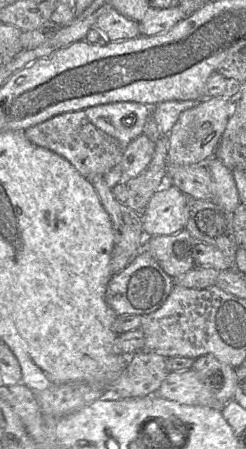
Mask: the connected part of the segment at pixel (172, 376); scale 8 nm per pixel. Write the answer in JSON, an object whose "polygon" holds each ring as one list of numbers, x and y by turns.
{"polygon":[[192,369,169,372,155,393,182,405,203,406,222,410,221,403]]}

